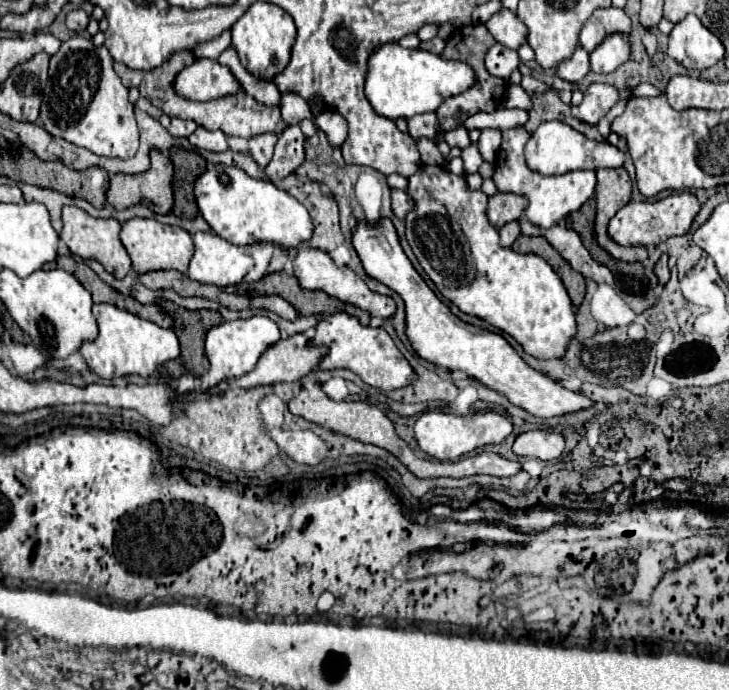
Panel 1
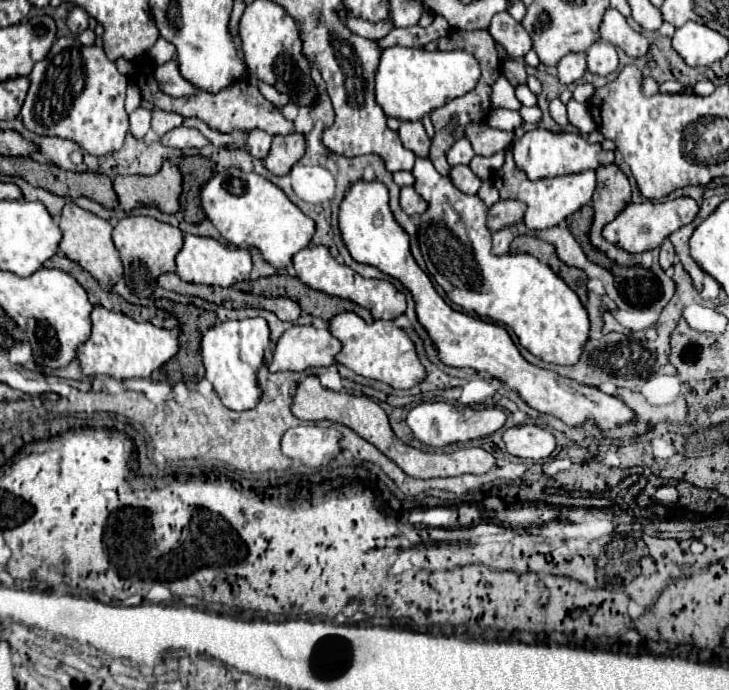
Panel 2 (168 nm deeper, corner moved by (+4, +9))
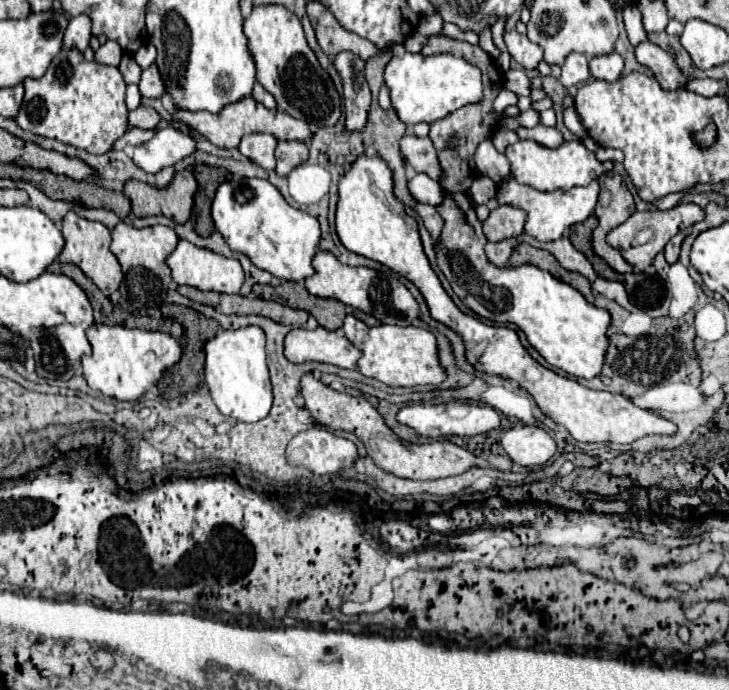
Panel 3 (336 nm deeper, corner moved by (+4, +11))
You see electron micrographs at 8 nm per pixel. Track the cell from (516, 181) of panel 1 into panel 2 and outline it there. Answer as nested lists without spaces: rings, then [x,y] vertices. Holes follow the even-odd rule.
[[[511,150],[507,152],[505,164],[497,170],[495,180],[493,180],[495,188],[499,190],[503,200],[523,200],[527,204],[527,212],[525,212],[525,226],[529,230],[549,230],[551,226],[557,226],[559,222],[563,222],[567,216],[575,214],[577,210],[581,210],[593,196],[595,190],[595,172],[587,170],[581,174],[571,174],[571,176],[557,176],[557,178],[545,178],[545,180],[529,180],[521,170],[517,170]]]

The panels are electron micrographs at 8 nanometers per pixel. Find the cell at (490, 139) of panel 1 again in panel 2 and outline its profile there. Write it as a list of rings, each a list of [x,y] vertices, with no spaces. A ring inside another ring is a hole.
[[[493,108],[487,116],[487,124],[491,128],[497,128],[497,130],[507,130],[507,132],[515,132],[521,124],[523,124],[523,118],[519,112],[515,110],[507,110],[507,108]]]

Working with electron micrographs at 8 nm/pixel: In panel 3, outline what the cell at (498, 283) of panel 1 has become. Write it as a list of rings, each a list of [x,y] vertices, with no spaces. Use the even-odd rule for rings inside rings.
[[[463,192],[446,193],[444,200],[447,200],[451,210],[461,212],[465,228],[469,228],[469,234],[473,234],[459,236],[459,246],[449,246],[451,230],[445,226],[435,244],[437,266],[449,280],[453,292],[465,302],[465,306],[497,324],[519,326],[525,332],[529,344],[551,366],[557,366],[559,370],[573,376],[597,376],[603,368],[603,352],[607,350],[605,332],[611,320],[609,312],[589,304],[575,288],[533,264],[521,264],[517,268],[497,268],[491,264],[485,254],[488,240],[483,234],[483,223],[477,218],[469,196]]]

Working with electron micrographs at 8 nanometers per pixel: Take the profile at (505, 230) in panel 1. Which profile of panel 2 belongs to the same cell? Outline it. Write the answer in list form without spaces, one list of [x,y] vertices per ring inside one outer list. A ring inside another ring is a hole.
[[[511,226],[495,232],[495,234],[493,234],[493,254],[495,254],[495,256],[507,254],[507,252],[509,252],[509,244],[511,244],[513,238],[515,238],[515,232],[513,232]]]

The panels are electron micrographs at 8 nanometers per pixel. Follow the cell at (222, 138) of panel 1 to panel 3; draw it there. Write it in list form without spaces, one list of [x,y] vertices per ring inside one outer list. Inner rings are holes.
[[[163,128],[153,140],[131,150],[133,162],[145,172],[159,172],[195,152],[195,140],[175,128]]]

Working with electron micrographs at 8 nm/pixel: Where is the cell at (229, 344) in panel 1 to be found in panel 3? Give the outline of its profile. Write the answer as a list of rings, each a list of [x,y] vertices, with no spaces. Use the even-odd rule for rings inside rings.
[[[245,326],[237,330],[221,330],[205,344],[205,382],[209,386],[211,398],[221,414],[255,422],[267,416],[273,396],[269,370],[265,360],[265,332],[259,326]]]

